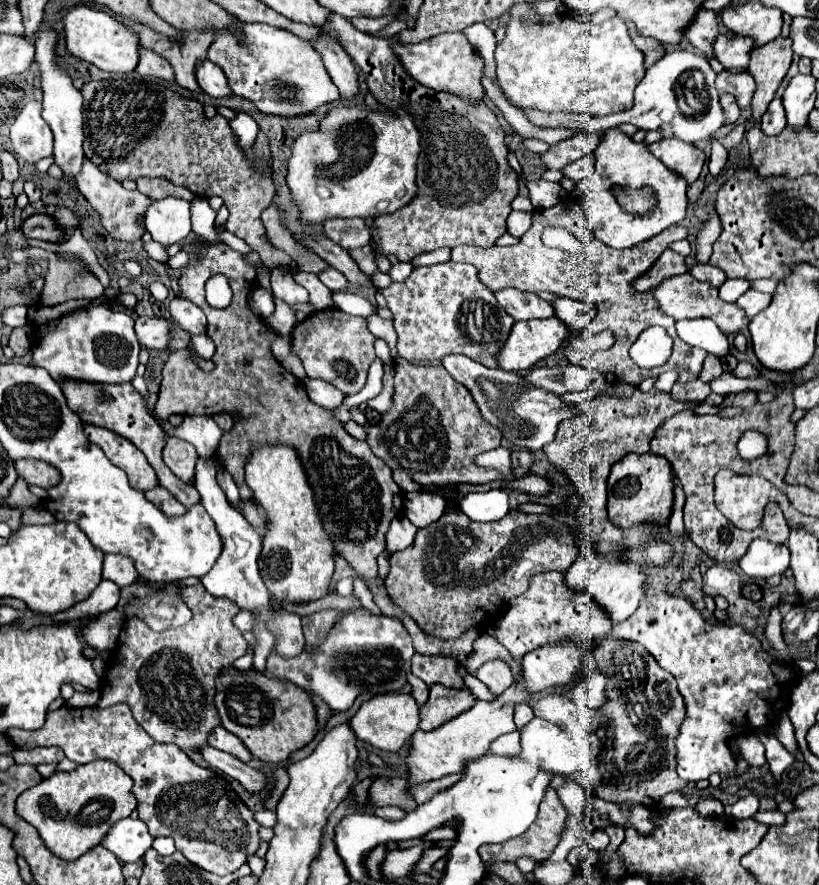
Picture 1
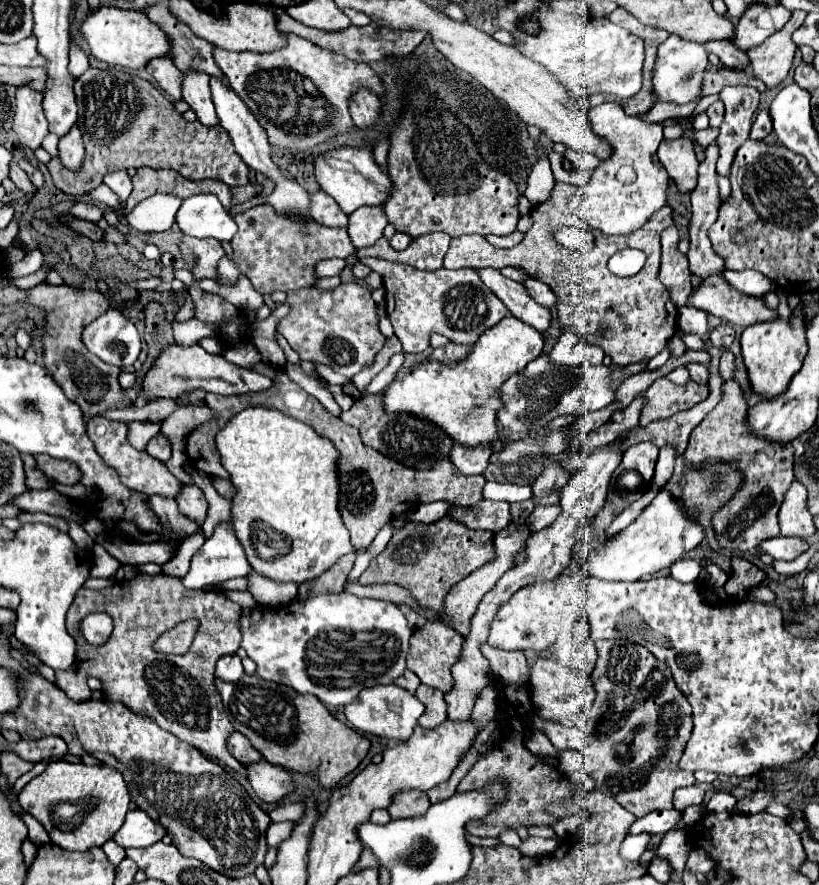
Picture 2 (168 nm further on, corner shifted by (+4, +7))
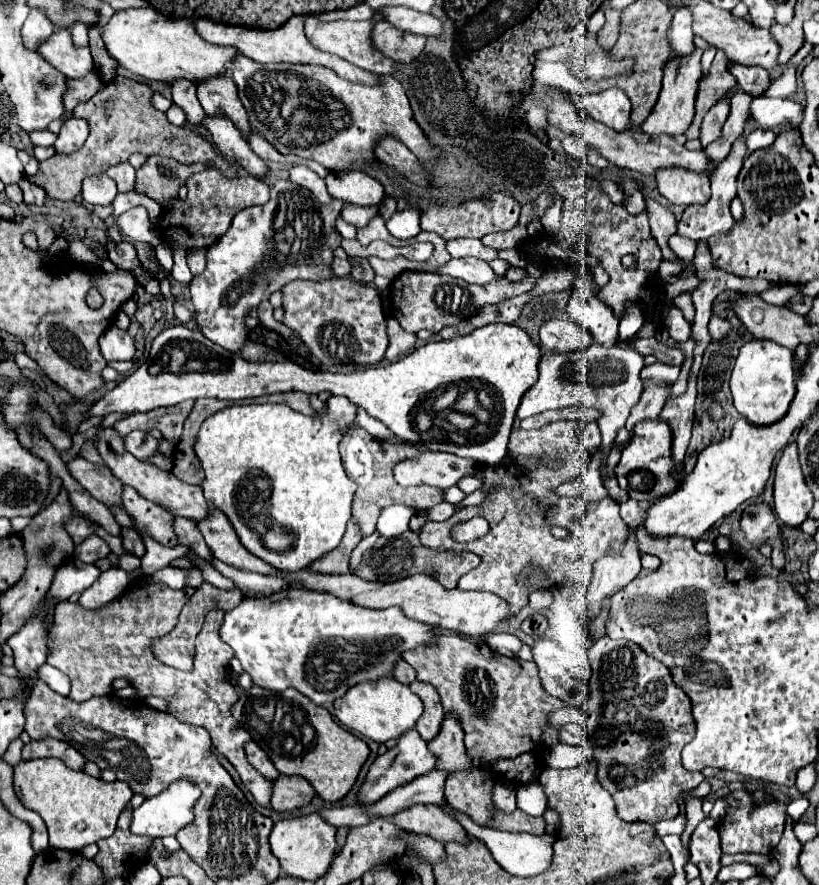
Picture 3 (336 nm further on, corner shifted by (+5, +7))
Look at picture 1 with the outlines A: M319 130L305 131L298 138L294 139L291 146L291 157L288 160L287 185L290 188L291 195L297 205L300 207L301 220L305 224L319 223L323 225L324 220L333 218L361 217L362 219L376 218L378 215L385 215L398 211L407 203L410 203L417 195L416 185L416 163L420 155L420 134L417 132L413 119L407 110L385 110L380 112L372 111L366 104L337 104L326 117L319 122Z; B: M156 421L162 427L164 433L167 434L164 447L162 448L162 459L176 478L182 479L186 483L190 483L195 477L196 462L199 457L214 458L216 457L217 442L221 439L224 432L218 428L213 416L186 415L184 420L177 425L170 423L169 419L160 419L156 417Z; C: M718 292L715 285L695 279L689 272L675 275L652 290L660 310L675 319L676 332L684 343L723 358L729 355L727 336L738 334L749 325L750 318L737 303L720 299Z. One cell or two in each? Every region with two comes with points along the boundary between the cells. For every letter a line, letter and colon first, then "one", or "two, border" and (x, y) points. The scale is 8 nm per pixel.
A: one
B: two, border (167, 436), (172, 435), (187, 440), (195, 448), (199, 456)
C: two, border (675, 321), (695, 316), (706, 317), (726, 336)

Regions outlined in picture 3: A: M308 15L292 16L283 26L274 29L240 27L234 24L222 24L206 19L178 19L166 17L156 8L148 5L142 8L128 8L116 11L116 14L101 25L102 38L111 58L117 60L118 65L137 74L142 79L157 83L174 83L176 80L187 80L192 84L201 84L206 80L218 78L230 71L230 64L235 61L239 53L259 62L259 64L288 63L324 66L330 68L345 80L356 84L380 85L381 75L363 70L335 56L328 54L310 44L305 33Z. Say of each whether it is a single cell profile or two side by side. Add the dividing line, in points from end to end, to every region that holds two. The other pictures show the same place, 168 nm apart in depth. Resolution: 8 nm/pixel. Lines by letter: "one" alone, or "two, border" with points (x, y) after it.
A: two, border (194, 21), (195, 29), (207, 42), (215, 45), (231, 45), (239, 52)

